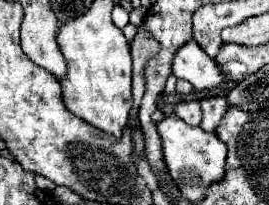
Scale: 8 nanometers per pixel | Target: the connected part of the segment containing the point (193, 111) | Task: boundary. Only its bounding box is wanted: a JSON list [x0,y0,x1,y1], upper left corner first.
[173,100,201,126]

